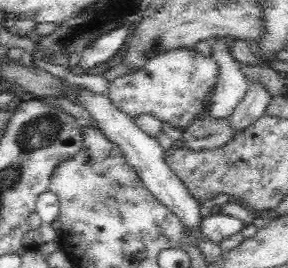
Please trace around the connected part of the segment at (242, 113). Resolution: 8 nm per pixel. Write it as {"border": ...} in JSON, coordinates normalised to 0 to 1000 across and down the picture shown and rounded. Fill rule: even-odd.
{"border":[[[906,302],[865,306],[844,369],[795,433],[809,496],[837,489],[920,425],[941,366],[944,358],[927,340],[927,325]]]}

